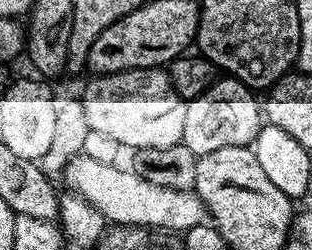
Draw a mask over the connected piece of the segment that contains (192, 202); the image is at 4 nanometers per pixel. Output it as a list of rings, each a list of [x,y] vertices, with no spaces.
[[[89,153],[76,155],[62,171],[61,179],[67,182],[68,192],[89,201],[89,205],[97,208],[103,214],[104,220],[111,225],[186,233],[208,218],[207,208],[194,190],[178,191],[165,185],[153,185],[153,181],[141,177],[134,169],[122,171],[103,159],[94,159]]]

